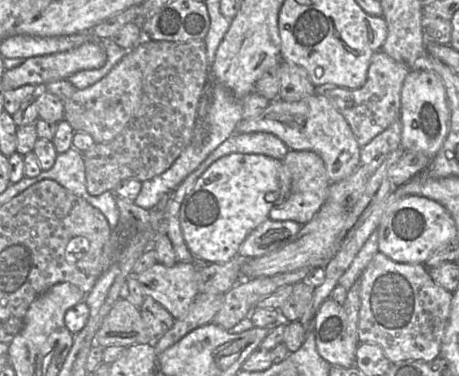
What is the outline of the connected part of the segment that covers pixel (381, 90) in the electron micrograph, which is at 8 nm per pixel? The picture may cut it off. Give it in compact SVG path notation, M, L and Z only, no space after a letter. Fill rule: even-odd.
M379 51L371 59L366 83L358 89L338 86L316 87L343 115L360 147L367 145L395 121L400 120L401 91L410 69Z

